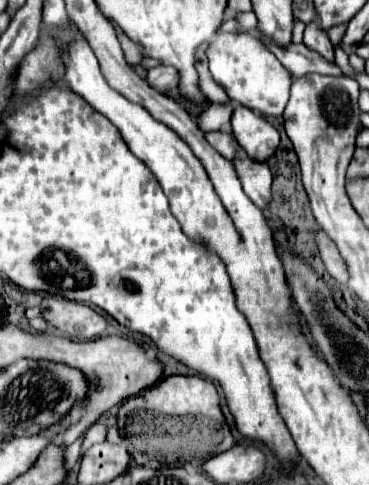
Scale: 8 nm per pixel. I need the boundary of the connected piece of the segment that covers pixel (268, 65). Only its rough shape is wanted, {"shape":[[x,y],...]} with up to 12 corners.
{"shape":[[253,33],[205,53],[232,101],[283,115],[293,79]]}

